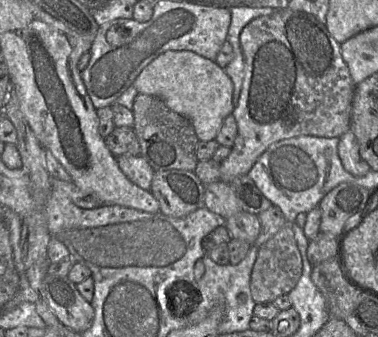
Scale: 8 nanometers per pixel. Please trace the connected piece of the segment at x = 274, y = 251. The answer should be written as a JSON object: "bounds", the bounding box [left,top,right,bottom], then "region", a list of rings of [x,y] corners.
{"bounds":[250,222,302,303],"region":[[[286,222],[275,235],[257,249],[257,257],[250,278],[250,291],[256,303],[273,302],[279,296],[287,295],[301,277],[302,258],[292,223]]]}

